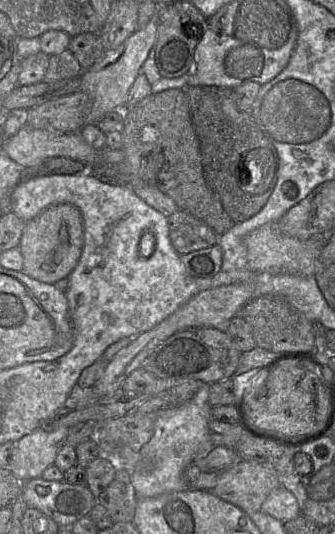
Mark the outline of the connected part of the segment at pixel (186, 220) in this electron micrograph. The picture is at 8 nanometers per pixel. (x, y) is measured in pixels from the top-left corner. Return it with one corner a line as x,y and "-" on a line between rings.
177,210
168,216
171,243
177,253
184,254
217,244
219,235
189,212

